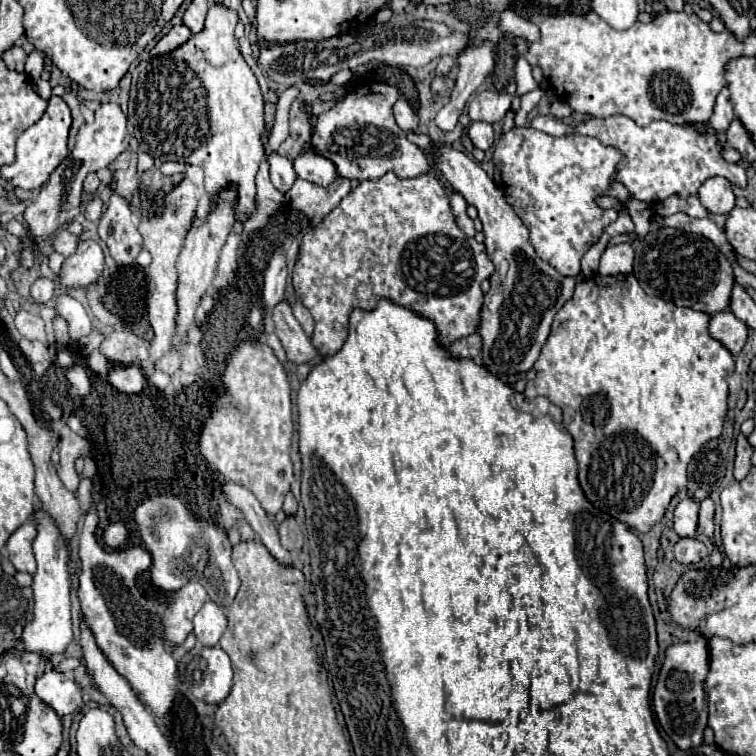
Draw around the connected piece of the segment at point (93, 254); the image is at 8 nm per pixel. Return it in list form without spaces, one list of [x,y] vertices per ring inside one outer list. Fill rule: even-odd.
[[[80,239],[76,251],[64,259],[58,279],[60,285],[66,289],[92,289],[96,287],[102,269],[104,269],[102,247],[92,239],[88,241]]]

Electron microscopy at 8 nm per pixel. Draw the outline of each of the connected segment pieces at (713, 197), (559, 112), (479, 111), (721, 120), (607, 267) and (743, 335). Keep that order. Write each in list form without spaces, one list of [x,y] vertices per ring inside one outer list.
[[[724,177],[706,179],[698,189],[698,199],[710,213],[726,215],[726,213],[730,213],[730,209],[736,207],[732,183]]]
[[[554,101],[552,107],[550,107],[550,113],[552,113],[554,117],[558,117],[558,119],[564,119],[564,117],[570,117],[574,111],[572,111],[572,107],[570,107],[568,103],[564,103],[564,101]]]
[[[482,91],[470,101],[470,119],[472,121],[484,121],[484,123],[496,123],[500,121],[506,111],[510,109],[512,97],[502,95],[496,91]]]
[[[722,89],[718,99],[716,99],[716,105],[714,105],[710,127],[716,133],[726,133],[732,121],[734,121],[734,109],[730,103],[730,93],[728,93],[728,89]]]
[[[630,243],[610,245],[600,259],[600,273],[602,275],[632,273],[632,263],[634,263],[634,251]]]
[[[726,309],[712,315],[710,335],[718,339],[732,355],[738,355],[748,339],[748,325]]]

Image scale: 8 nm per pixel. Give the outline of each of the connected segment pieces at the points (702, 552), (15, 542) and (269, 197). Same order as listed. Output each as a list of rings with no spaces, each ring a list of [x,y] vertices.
[[[684,537],[674,545],[674,557],[684,565],[698,563],[706,555],[708,555],[706,545],[694,537]]]
[[[26,521],[20,529],[16,529],[6,547],[8,547],[8,557],[16,571],[26,571],[26,573],[36,573],[36,559],[32,551],[32,541],[36,537],[36,525],[32,521]]]
[[[266,161],[260,163],[260,169],[256,173],[256,189],[258,189],[258,195],[256,195],[256,203],[258,203],[258,209],[256,213],[244,223],[244,233],[242,233],[242,239],[248,241],[248,237],[256,231],[256,229],[262,229],[268,221],[270,215],[274,215],[280,205],[284,203],[284,195],[270,183],[270,175],[268,175],[268,165]]]

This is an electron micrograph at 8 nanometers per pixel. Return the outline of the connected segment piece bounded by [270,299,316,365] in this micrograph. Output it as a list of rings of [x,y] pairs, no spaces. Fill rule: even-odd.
[[[284,299],[278,305],[274,305],[270,311],[270,317],[272,317],[274,333],[278,335],[288,359],[298,365],[308,363],[308,361],[314,363],[316,349],[312,341],[306,337],[306,333],[302,331],[300,323],[296,321],[290,303]]]

